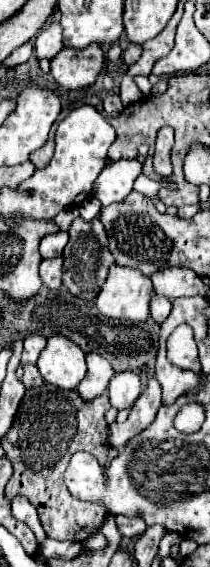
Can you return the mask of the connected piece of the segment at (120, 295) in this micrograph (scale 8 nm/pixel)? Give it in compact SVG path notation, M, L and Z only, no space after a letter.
M112 265L108 271L108 277L102 285L102 289L98 291L94 303L98 307L98 311L106 317L112 319L126 319L126 321L146 321L150 317L150 297L152 297L152 281L150 277L142 275L138 269L130 269L130 267L120 267L120 265Z

